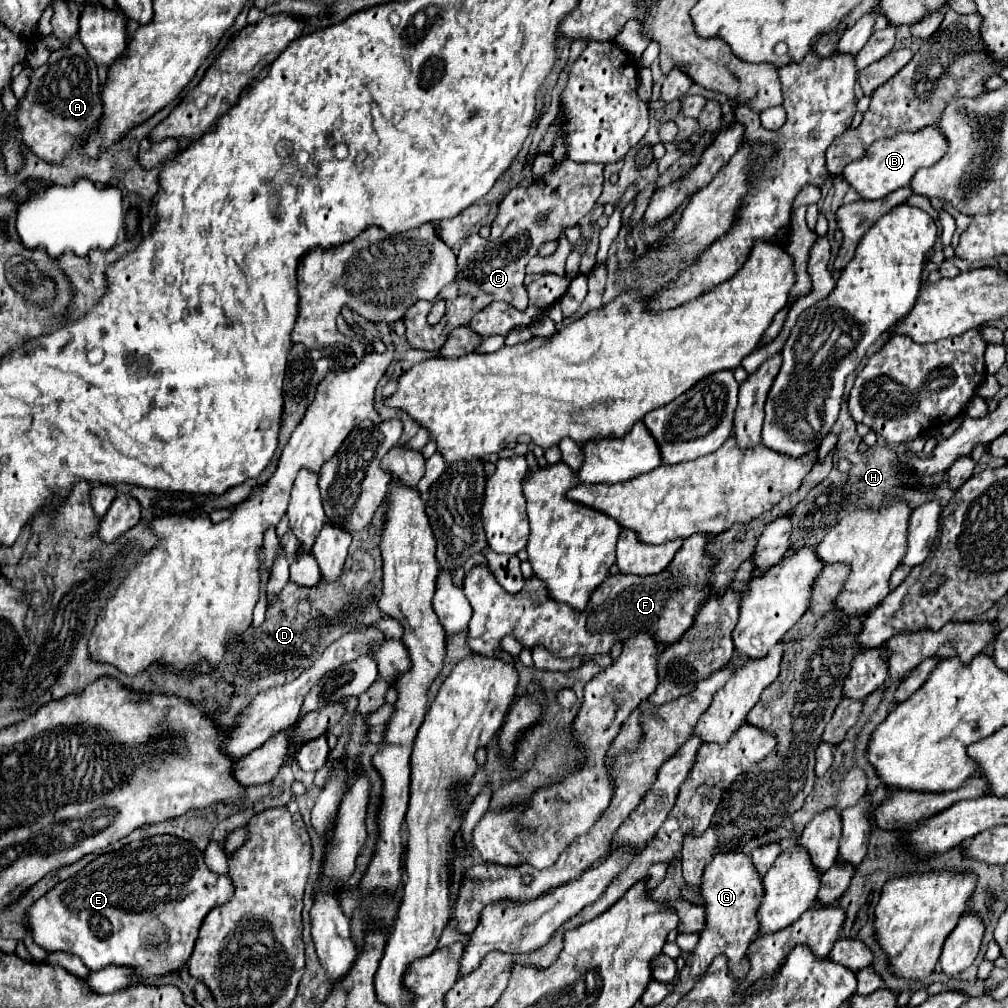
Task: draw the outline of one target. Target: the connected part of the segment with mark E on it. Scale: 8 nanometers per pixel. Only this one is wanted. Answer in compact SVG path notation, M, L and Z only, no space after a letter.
M160 834L134 840L128 846L98 856L76 876L60 882L44 894L26 916L36 944L46 952L68 952L82 958L90 970L104 966L126 966L142 982L152 976L164 976L182 968L194 948L198 930L206 914L232 898L230 878L218 876L204 864L202 852L176 836Z

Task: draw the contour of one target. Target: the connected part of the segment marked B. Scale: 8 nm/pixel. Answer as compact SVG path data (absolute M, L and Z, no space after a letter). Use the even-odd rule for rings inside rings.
M928 126L914 134L904 132L872 142L860 160L854 160L848 164L848 168L844 168L842 176L860 194L860 198L880 200L890 192L908 186L918 168L936 164L940 156L944 156L944 136L940 136L934 126Z

